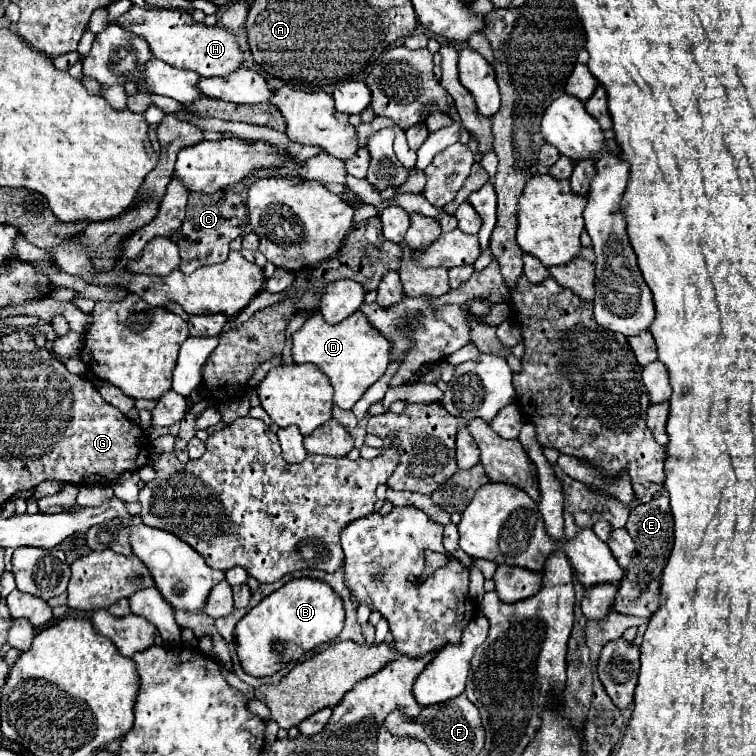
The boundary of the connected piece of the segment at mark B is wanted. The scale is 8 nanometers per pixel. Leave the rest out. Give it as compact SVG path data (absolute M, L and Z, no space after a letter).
M290 580L258 606L254 606L234 628L234 644L240 664L250 676L272 676L288 662L296 662L302 654L334 640L344 628L342 600L320 580Z

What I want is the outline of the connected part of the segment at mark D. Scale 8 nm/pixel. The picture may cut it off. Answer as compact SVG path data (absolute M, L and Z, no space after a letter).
M358 310L340 324L328 324L320 312L312 314L300 330L292 336L292 358L296 364L314 364L324 372L334 388L334 404L342 410L350 410L364 392L386 372L390 364L392 346L374 346L374 328L368 324L366 316Z

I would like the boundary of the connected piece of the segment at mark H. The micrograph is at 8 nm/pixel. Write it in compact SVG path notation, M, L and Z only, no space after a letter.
M130 6L128 12L116 18L116 24L132 32L134 36L140 36L148 42L150 52L168 62L176 68L194 70L200 76L224 76L240 68L242 64L242 50L234 38L234 34L222 26L208 28L204 24L198 24L192 20L190 12L184 10L168 10L168 8L140 8Z

